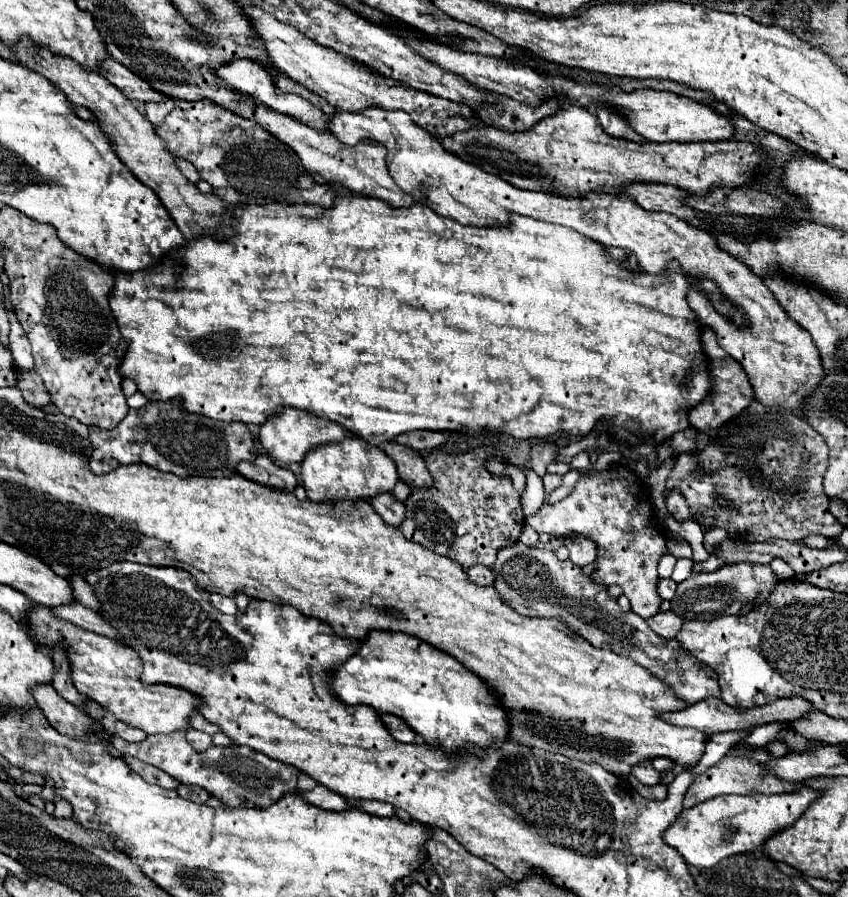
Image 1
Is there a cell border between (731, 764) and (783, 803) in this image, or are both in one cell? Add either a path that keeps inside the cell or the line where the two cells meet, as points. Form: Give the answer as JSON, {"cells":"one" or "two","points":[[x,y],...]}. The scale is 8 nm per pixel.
{"cells":"two","points":[[685,809],[693,808],[693,806],[715,796],[758,793],[780,794],[792,792],[794,789],[798,789],[799,786]]}

